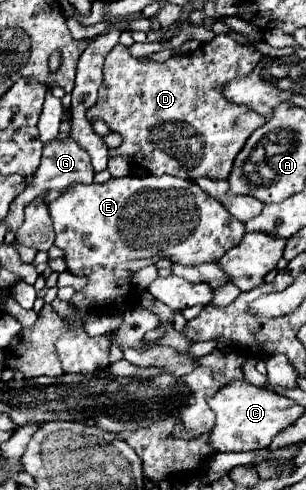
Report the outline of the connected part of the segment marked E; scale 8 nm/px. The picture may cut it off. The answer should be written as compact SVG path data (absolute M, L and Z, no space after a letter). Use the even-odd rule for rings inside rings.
M146 176L146 178L112 178L106 184L74 184L58 200L50 204L50 216L56 230L56 246L64 250L64 260L70 274L88 278L84 290L76 292L70 298L70 304L76 308L76 314L68 320L70 330L82 332L84 318L102 306L116 306L118 300L126 302L132 298L130 280L134 272L144 266L156 264L166 258L170 262L196 266L204 262L218 262L230 246L236 246L246 234L244 224L236 218L230 218L230 212L210 194L200 190L194 180L178 176Z

